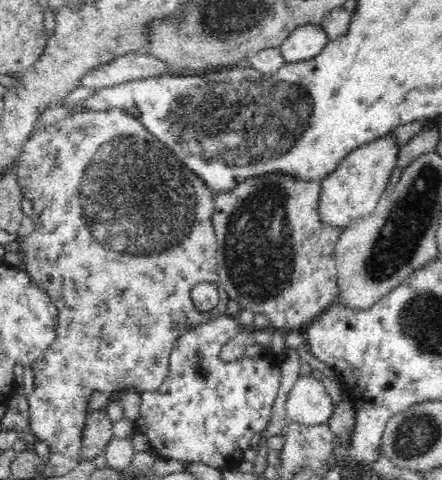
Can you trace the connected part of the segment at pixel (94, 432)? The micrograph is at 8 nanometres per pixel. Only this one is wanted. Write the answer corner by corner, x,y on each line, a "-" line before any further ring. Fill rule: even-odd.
106,409
89,414
82,436
82,460
93,461
97,456
104,454
108,442
115,437
112,434
114,424

